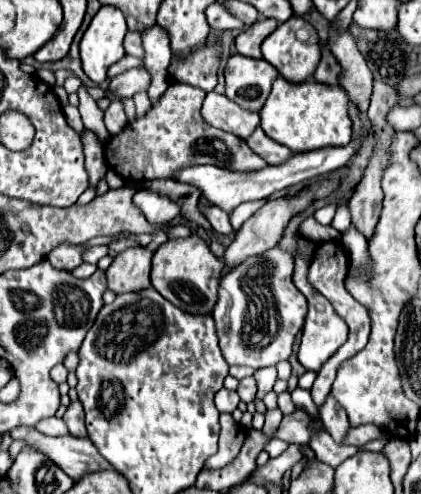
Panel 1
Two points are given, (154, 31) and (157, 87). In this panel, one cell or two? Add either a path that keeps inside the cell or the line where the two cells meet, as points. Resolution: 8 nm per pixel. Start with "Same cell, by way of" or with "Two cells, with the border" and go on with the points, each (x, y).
Same cell, by way of (156, 59)

